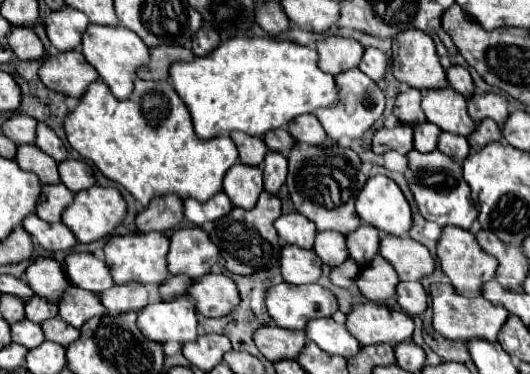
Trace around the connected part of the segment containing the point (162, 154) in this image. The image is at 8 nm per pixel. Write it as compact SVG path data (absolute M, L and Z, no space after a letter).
M135 78L133 94L127 100L117 100L111 96L111 90L103 82L91 82L79 98L77 108L69 112L65 120L65 134L73 150L91 160L105 178L121 184L143 206L147 206L153 196L167 192L177 194L181 200L195 198L205 202L221 190L225 172L239 158L237 148L229 136L215 136L215 140L199 140L195 136L191 114L169 82L149 82L141 78Z

